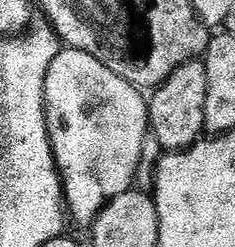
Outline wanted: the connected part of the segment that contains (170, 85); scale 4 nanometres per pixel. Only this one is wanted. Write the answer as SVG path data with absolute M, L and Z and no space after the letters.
M196 58L181 66L167 80L154 89L149 100L149 132L167 154L186 152L205 132L205 98L207 97L207 64Z

